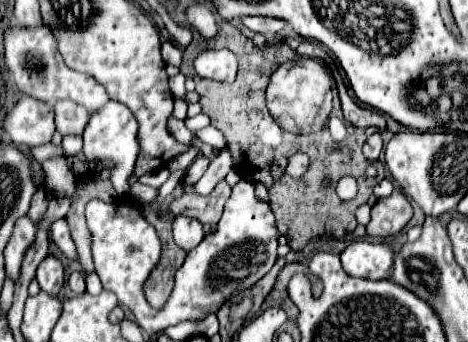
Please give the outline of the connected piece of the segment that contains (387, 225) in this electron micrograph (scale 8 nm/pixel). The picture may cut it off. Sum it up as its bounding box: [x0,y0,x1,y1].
[367,187,413,237]

